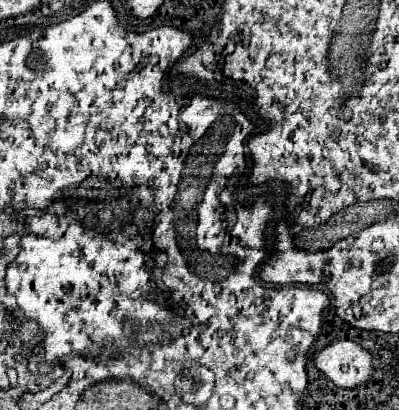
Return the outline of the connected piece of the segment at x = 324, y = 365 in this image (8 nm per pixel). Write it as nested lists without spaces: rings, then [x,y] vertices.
[[[352,340],[330,342],[314,354],[314,366],[340,388],[356,388],[370,380],[372,356]]]

